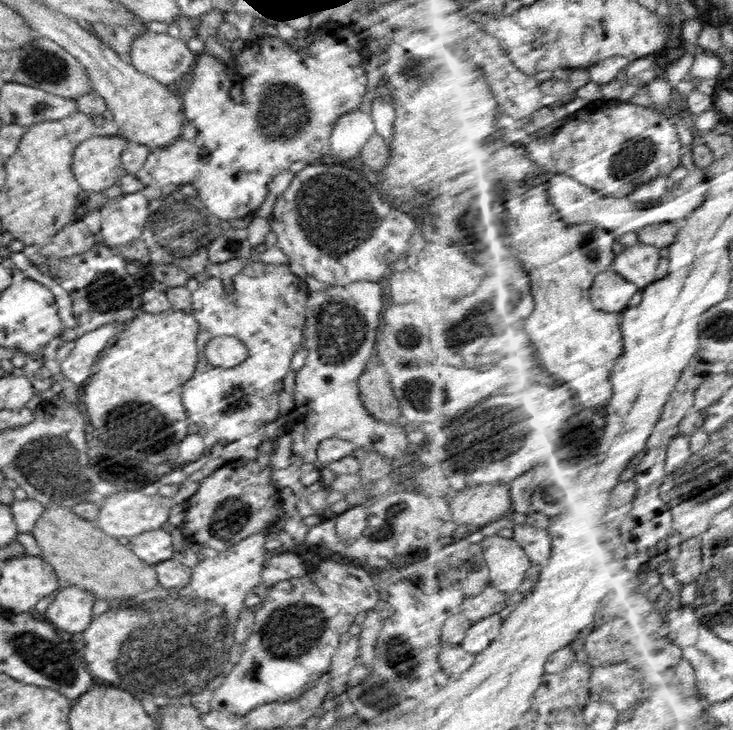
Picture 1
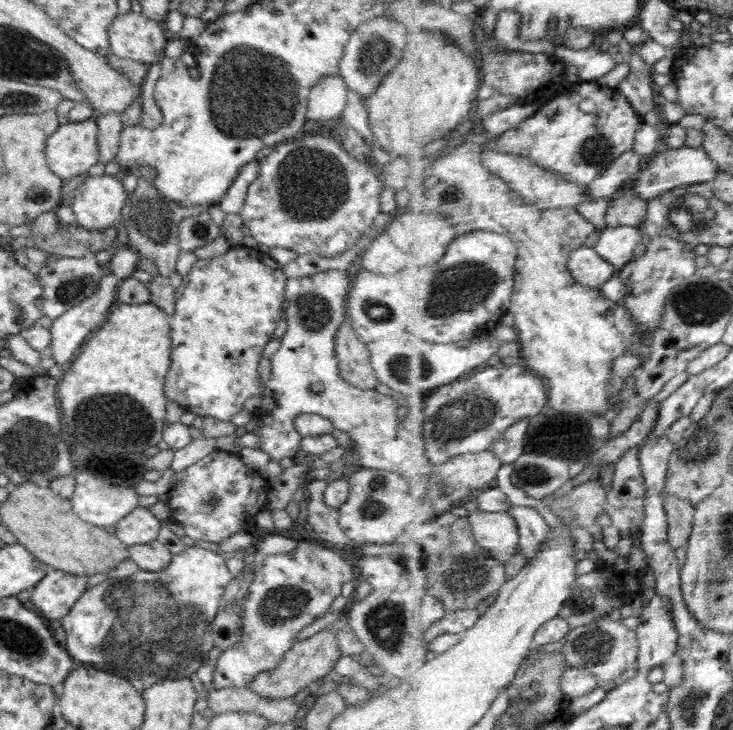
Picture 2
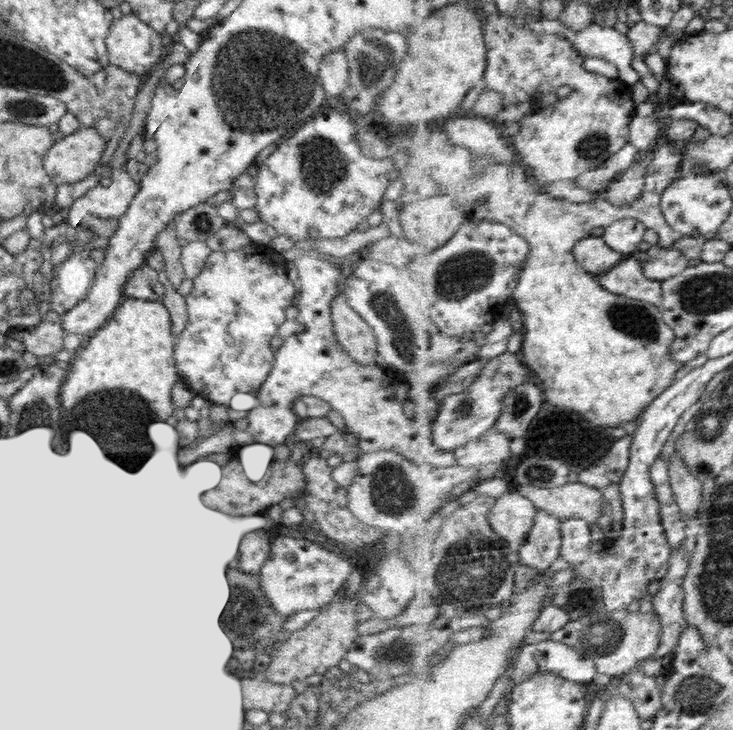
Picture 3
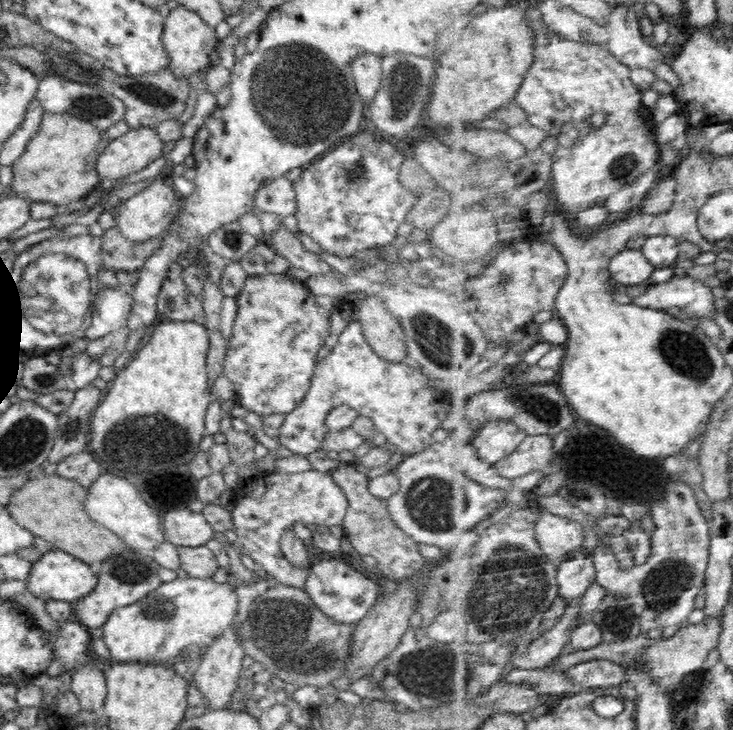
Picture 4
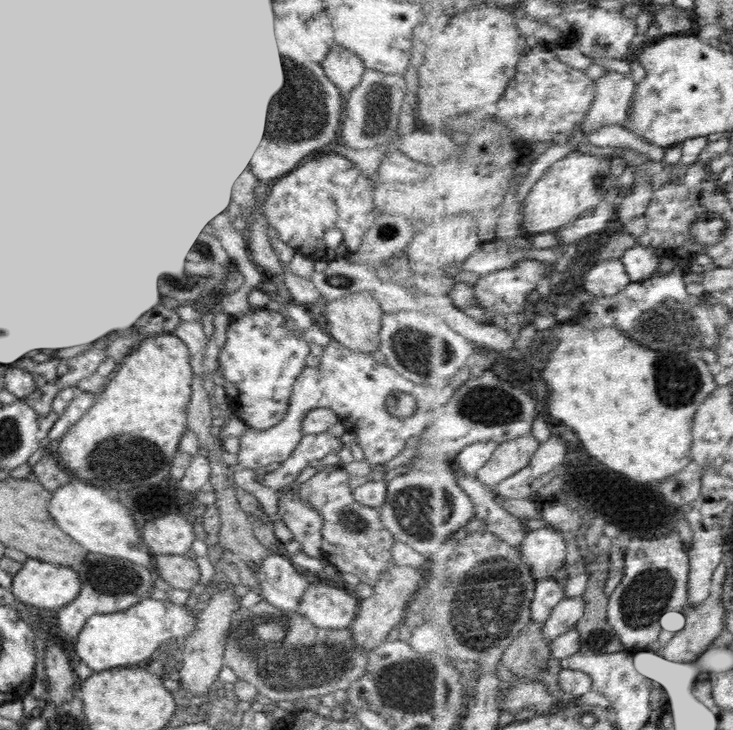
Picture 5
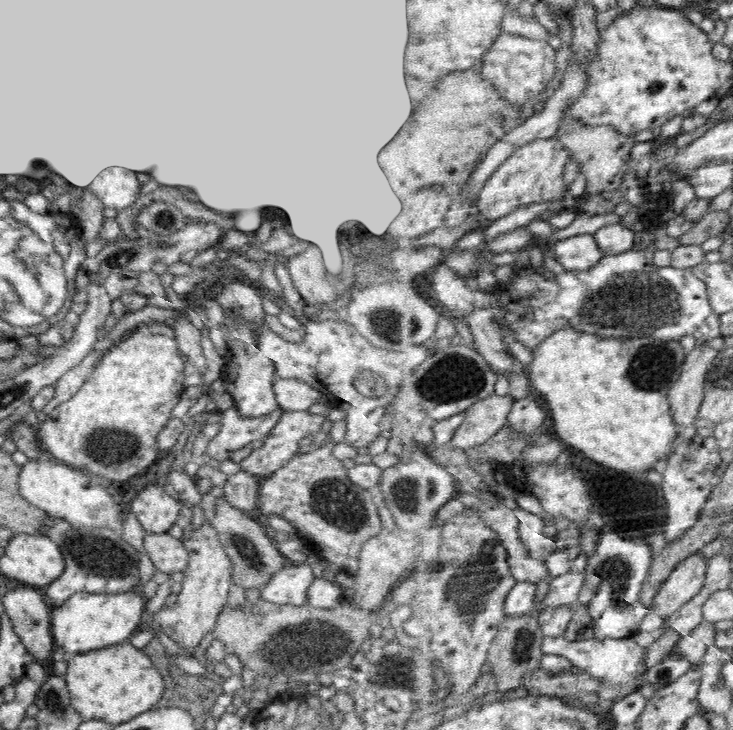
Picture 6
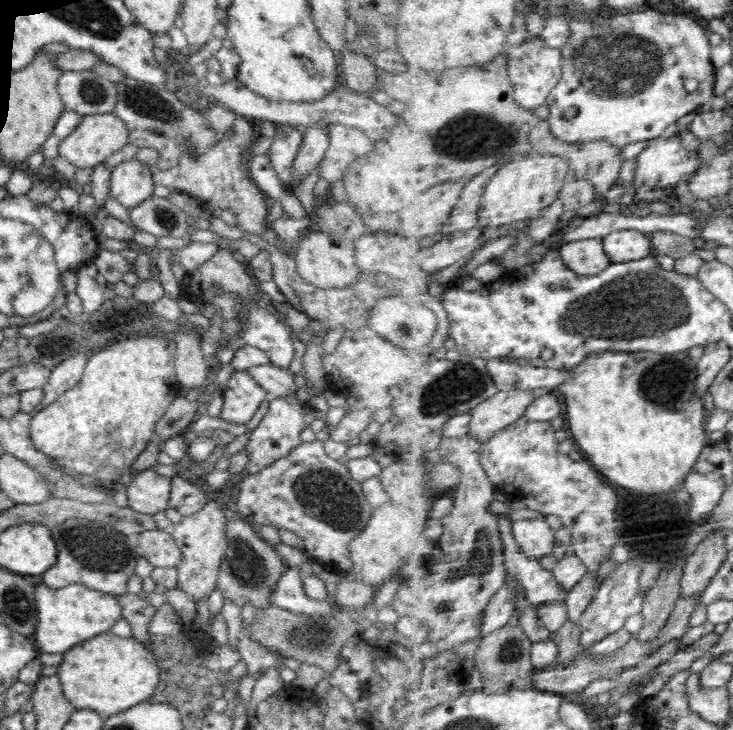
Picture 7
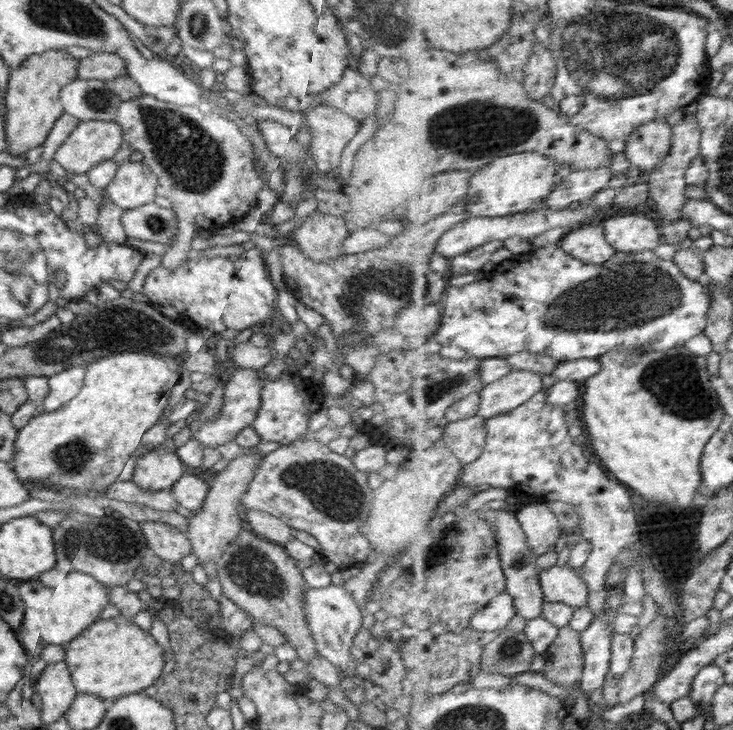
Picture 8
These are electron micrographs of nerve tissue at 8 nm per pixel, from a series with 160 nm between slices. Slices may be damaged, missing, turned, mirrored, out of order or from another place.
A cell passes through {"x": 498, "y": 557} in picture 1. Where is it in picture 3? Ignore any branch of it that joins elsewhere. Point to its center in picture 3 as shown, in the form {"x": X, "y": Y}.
{"x": 514, "y": 516}

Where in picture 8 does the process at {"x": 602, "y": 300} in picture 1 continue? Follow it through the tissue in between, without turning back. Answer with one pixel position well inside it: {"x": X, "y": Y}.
{"x": 590, "y": 243}

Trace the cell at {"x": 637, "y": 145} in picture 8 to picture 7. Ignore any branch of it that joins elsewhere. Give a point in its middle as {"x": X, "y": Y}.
{"x": 665, "y": 164}

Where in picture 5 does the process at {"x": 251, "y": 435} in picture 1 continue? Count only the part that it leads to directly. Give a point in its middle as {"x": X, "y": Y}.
{"x": 262, "y": 359}

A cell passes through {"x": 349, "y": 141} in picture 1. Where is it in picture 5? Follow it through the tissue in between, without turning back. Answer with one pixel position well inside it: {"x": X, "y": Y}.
{"x": 345, "y": 68}

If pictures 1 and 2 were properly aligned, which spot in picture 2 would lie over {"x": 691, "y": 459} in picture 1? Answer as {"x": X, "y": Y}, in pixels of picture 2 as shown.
{"x": 675, "y": 439}

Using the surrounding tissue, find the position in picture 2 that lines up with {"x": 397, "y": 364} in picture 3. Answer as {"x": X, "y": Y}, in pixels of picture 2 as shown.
{"x": 391, "y": 373}

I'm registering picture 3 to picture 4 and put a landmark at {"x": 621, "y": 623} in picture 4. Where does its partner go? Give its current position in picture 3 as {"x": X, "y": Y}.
{"x": 583, "y": 606}

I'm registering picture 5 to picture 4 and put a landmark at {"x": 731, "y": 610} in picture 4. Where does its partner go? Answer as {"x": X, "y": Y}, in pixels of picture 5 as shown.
{"x": 711, "y": 622}

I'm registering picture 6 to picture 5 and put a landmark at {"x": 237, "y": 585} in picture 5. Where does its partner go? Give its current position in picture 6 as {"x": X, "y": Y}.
{"x": 222, "y": 569}

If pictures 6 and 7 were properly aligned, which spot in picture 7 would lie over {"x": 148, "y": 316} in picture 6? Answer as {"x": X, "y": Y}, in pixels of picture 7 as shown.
{"x": 139, "y": 311}

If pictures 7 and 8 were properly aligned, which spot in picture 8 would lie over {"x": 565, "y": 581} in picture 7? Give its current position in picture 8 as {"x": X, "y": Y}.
{"x": 569, "y": 572}

